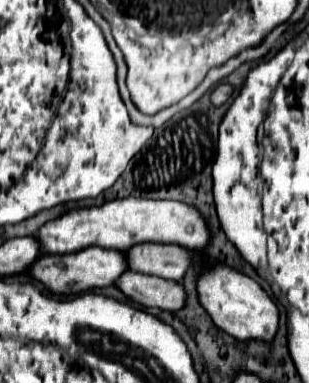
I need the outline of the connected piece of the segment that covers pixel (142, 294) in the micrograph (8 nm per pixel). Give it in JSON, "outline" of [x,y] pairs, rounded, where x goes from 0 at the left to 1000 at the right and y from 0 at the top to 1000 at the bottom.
{"outline":[[[405,708],[379,728],[372,749],[424,786],[469,802],[573,812],[599,796],[599,760],[573,734],[534,734],[521,723],[476,723],[456,713]]]}

